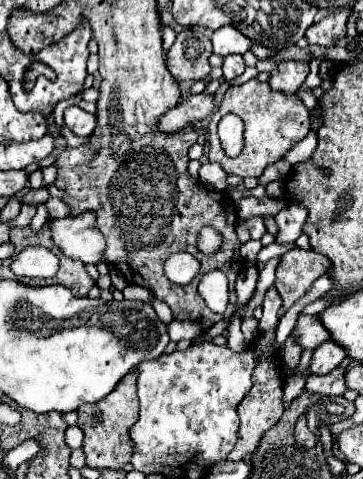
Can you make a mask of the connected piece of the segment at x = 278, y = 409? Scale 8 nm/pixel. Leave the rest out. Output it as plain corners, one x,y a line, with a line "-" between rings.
260,333
256,343
252,345
254,353
258,353
258,369
252,373
252,389
246,393
246,397
238,405
238,415
240,415
240,429
238,429
238,441
234,449
228,453
228,461
242,461
246,455
252,455
262,439
262,435
276,425
276,421
282,417
284,407
282,407
282,375
280,375
280,353
272,349
274,333

